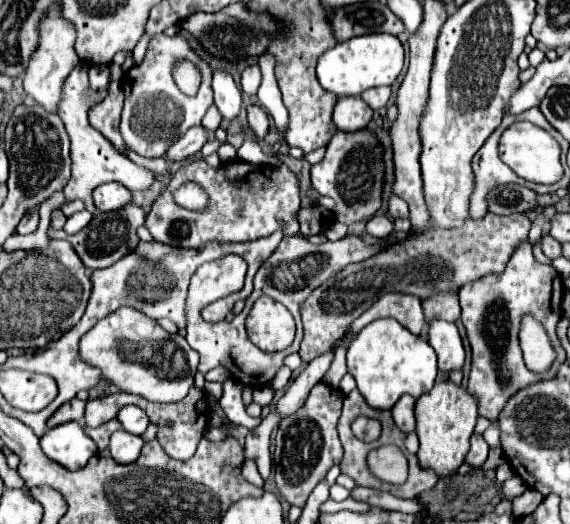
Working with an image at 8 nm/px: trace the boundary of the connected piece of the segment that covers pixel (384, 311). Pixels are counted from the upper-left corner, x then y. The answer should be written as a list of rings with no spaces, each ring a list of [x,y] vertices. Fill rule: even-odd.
[[[388,293],[380,297],[368,311],[364,311],[354,323],[352,331],[360,331],[368,323],[382,319],[382,317],[392,317],[400,325],[404,325],[410,333],[420,335],[420,331],[426,325],[426,317],[422,311],[422,301],[414,295],[404,295],[404,293]]]

